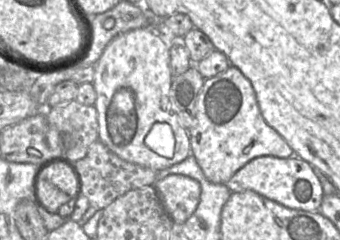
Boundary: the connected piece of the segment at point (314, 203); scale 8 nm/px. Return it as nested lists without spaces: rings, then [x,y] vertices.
[[[294,153],[288,158],[259,156],[240,168],[225,184],[232,193],[254,191],[287,208],[308,212],[319,212],[323,189],[316,170],[310,163],[297,158]]]

